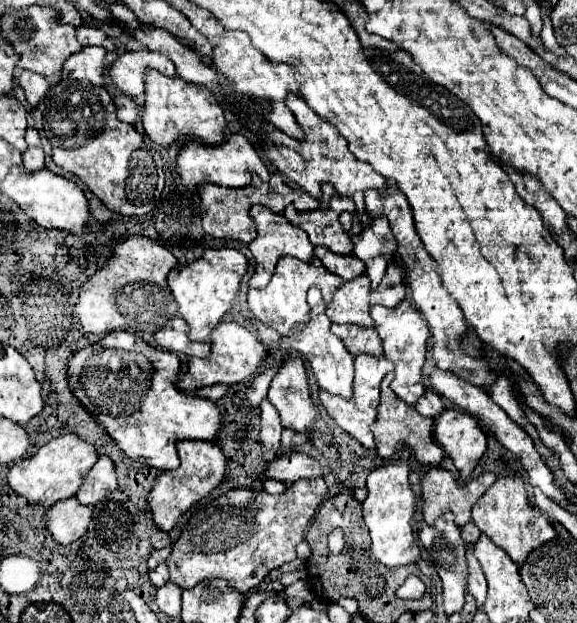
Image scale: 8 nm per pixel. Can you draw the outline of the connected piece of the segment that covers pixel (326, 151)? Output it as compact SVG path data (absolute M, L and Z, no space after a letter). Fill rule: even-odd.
M289 95L287 97L287 107L293 111L297 123L303 127L305 131L305 139L299 143L293 137L287 137L285 133L277 133L271 131L267 137L267 143L263 143L265 155L273 161L273 165L285 173L291 181L295 181L301 189L305 189L305 193L309 193L313 199L321 199L321 185L329 183L335 187L335 191L339 195L351 197L355 201L355 207L361 215L361 227L365 229L367 223L371 223L373 215L369 215L363 207L363 195L367 189L375 189L379 193L387 191L387 181L375 173L367 163L357 161L351 151L347 149L347 141L335 131L335 127L331 127L331 123L321 121L315 111L311 107L307 107L307 103L299 97L299 95Z

